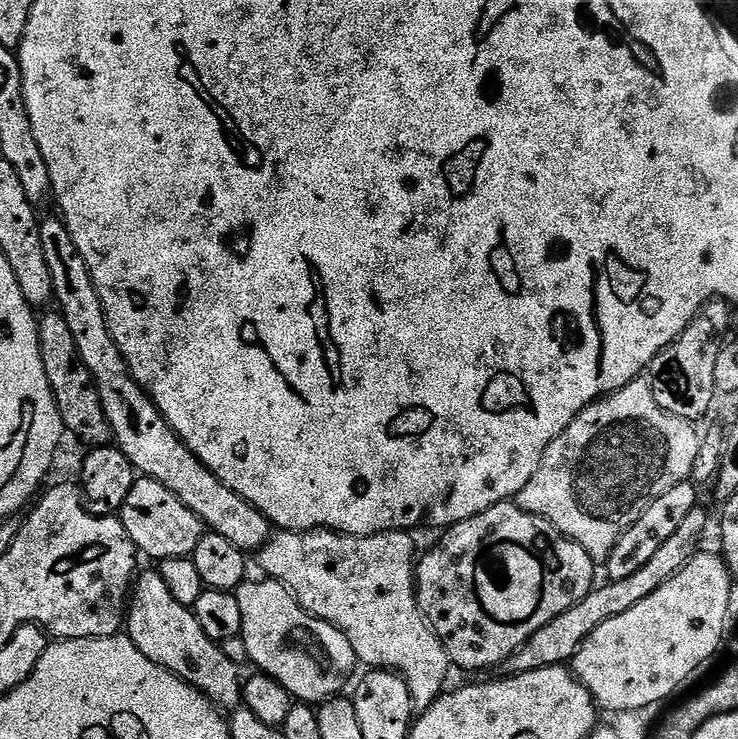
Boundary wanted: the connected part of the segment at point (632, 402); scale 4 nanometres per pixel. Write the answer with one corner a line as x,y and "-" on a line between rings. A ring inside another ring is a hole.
647,379
631,380
626,387
582,409
578,418
566,426
564,433
550,442
534,478
530,478
530,482
526,482
524,489
514,497
515,503
530,514
546,518
546,522
554,525
561,534
576,540
592,560
607,561
618,538
622,538
622,534
630,530
642,514
646,514
650,502
662,498
670,486
683,484
691,477
702,439
696,428
693,421
662,410
662,406
654,402

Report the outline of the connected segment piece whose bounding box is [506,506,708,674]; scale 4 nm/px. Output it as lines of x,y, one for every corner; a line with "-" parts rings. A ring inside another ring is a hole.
698,506
690,510
690,514
682,518
682,526
678,526
676,533
666,538
666,542
662,542
661,548
654,553
654,558
650,558
650,562
646,562
646,566
642,566
638,574
630,574
630,578
604,582
604,585
601,583
593,587
588,596
582,598
582,602
570,606
570,610
558,614
558,618
546,622
542,630
534,633
513,656
509,656
506,661
506,668
509,668
507,671
515,674
567,665
576,656
582,642
586,642
586,638
590,638
590,634
594,634
594,630
598,630
602,622
610,622
610,618
626,614
630,606
638,606
642,598
650,598
650,594
654,594
658,586
662,586
674,574
682,571
701,547
700,539
703,538
707,528
708,516
703,512
703,507

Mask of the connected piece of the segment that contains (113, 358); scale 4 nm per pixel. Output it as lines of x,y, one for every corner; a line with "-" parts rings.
44,218
40,221
42,251
46,253
46,263
50,265
50,278
54,278
54,300
57,305
60,303
58,311
60,315
66,318
66,326
70,326
70,334
74,334
74,342
78,346
78,354
82,354
82,362
86,362
86,366
92,371
92,376
96,379
96,389
102,398
106,418
112,427
115,447
120,448
122,454
126,454
126,458
130,458
130,462
140,476
149,476
152,480
162,482
162,486
166,486
166,490
170,490
170,494
174,494
190,510
194,510
194,514
198,514
198,518
203,522
205,529
222,534
222,538
234,542
234,546
238,546
238,550
242,550
246,554
259,553
269,536
273,535
274,525
257,508
250,506
250,502
246,502
241,496
234,494
234,490
230,490
230,486
226,486
218,479
180,441
176,431
169,426
164,415
157,410
156,403
137,386
136,380
130,374
130,370
114,342
114,338
108,333
108,323
104,317
102,302
98,298
98,290
90,278
90,270
86,266
82,254
78,254
78,246
74,246
63,219
55,219
47,220

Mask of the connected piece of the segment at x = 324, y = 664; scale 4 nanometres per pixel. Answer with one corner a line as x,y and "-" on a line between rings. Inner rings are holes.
259,578
245,579
239,584
234,595
238,598
238,606
242,609
242,630
239,639
244,640
244,648
248,656
257,664
259,671
265,676
274,678
292,696
293,701
303,702
311,706
319,706
325,700
339,697
340,692
348,684
352,671
358,668
358,661
346,634
338,630
330,622
311,616
296,601
296,595
286,585
277,580

